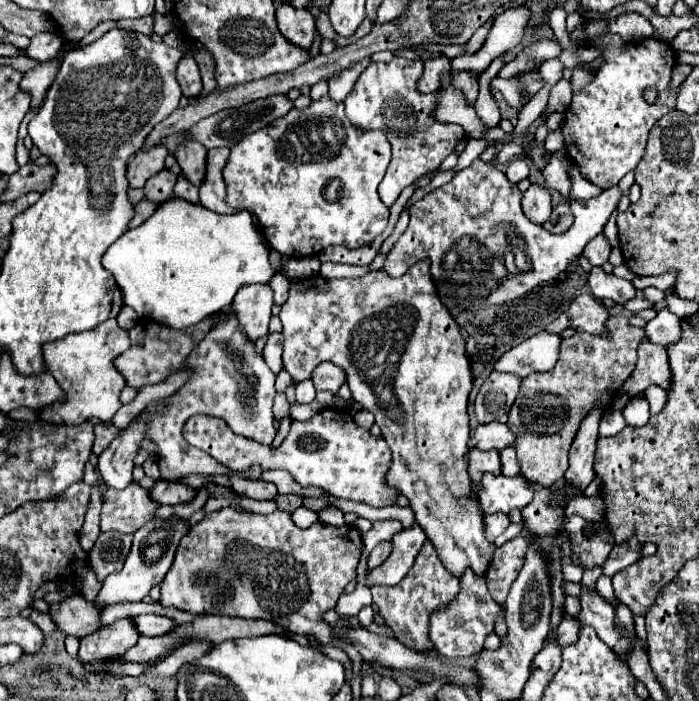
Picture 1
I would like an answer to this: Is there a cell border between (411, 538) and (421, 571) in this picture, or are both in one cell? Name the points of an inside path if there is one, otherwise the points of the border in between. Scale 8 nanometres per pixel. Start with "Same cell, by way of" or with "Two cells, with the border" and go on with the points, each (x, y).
Two cells, with the border (370, 588), (375, 585), (398, 585), (415, 564), (415, 559), (421, 552), (423, 543), (426, 540)

